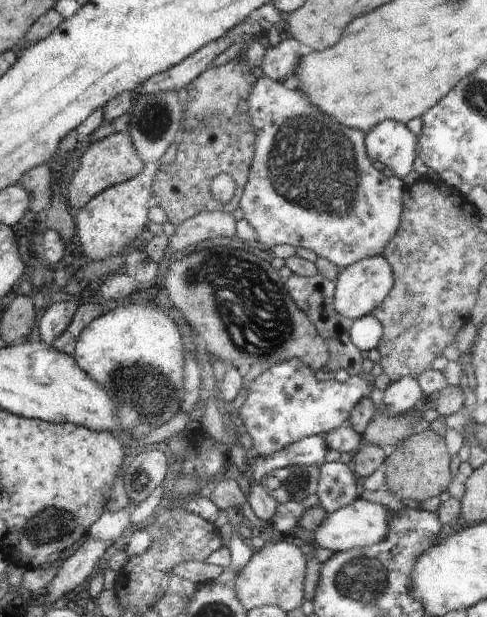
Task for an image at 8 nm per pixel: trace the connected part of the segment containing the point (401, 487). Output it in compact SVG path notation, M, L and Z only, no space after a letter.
M430 429L416 435L412 433L406 440L388 450L384 461L386 465L384 488L401 501L412 499L423 502L428 498L440 496L451 482L450 460L444 437Z

